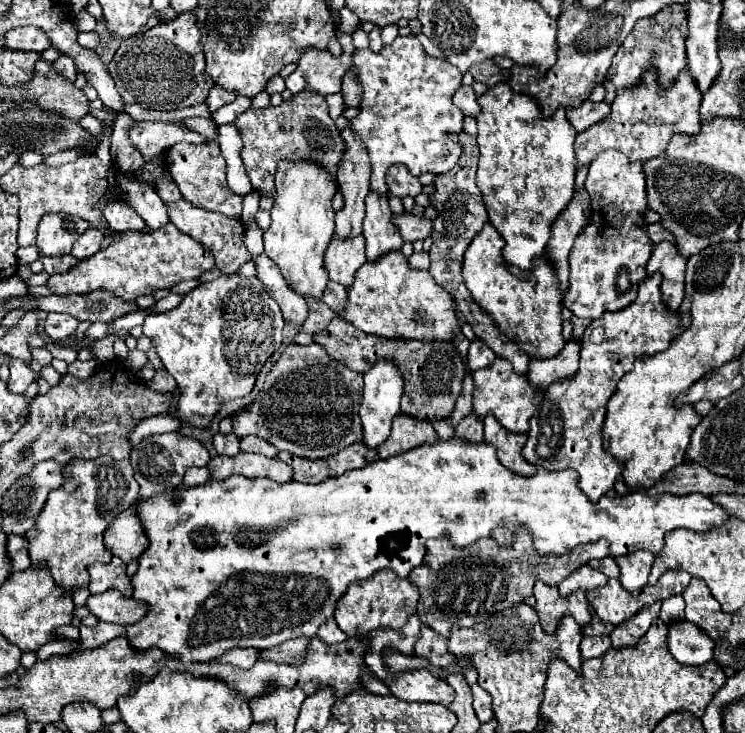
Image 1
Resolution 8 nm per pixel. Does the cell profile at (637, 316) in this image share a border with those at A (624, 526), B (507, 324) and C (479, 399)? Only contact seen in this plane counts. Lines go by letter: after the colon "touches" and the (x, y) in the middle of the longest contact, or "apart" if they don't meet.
A: touches (577, 481)
B: apart
C: touches (534, 413)

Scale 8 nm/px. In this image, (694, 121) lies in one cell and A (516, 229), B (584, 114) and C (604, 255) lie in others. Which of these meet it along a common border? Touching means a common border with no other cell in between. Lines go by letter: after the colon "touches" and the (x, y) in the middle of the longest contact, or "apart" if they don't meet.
A: touches (574, 151)
B: touches (598, 122)
C: touches (621, 154)

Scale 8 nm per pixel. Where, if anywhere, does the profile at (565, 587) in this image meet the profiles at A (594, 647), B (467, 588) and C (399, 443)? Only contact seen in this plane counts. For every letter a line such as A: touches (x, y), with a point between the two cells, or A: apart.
A: apart
B: touches (570, 574)
C: apart

